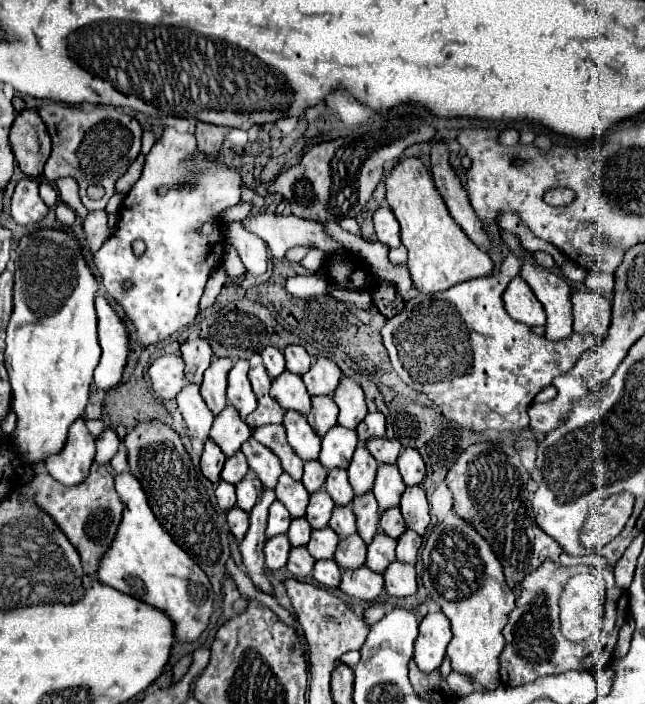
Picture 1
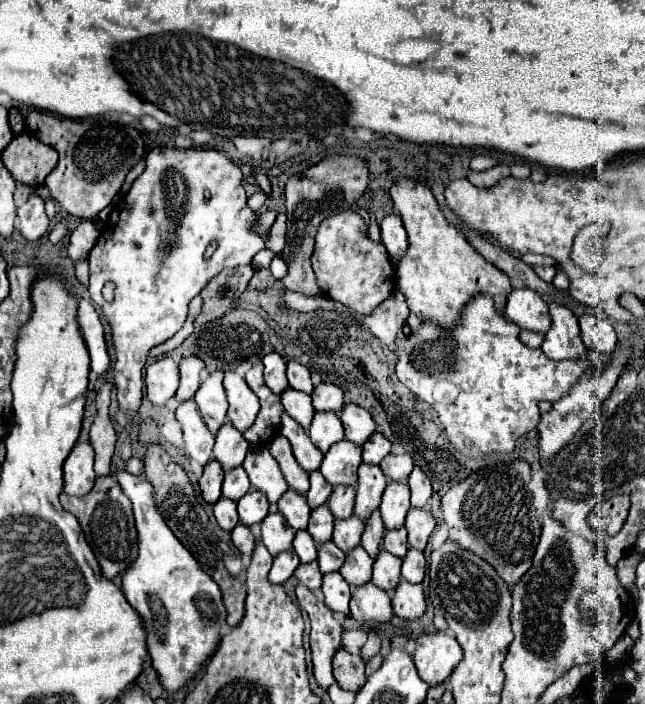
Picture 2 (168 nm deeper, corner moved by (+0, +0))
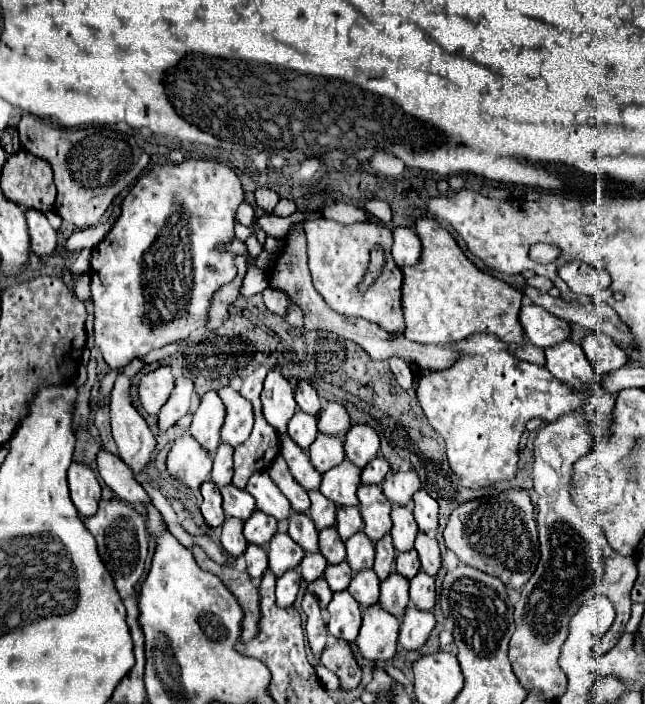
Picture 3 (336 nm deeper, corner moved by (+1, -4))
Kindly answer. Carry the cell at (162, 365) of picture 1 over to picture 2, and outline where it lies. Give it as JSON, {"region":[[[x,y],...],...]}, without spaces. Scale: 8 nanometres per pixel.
{"region":[[[162,357],[146,369],[146,397],[154,405],[166,405],[178,389],[178,365],[172,357]]]}

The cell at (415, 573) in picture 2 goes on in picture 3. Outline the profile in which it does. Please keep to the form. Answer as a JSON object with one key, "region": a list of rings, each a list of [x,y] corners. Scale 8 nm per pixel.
{"region":[[[421,569],[413,579],[409,579],[409,595],[415,607],[431,611],[435,605],[435,579]]]}

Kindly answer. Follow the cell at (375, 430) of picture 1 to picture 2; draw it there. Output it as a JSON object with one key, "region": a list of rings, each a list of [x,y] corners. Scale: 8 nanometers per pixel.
{"region":[[[374,433],[374,437],[370,437],[364,443],[364,463],[378,465],[388,453],[390,453],[390,441],[384,439],[384,435],[380,433]]]}

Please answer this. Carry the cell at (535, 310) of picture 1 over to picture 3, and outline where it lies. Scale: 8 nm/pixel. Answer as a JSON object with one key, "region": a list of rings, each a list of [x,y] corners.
{"region":[[[525,301],[519,311],[519,321],[523,327],[523,335],[529,343],[537,347],[551,347],[559,341],[569,339],[569,323],[551,315],[539,305],[533,305],[531,301]]]}

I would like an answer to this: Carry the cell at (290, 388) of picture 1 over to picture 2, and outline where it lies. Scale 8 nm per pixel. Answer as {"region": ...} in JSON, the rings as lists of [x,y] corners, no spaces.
{"region":[[[286,389],[284,395],[282,395],[282,405],[284,405],[284,411],[308,431],[312,417],[314,417],[310,395],[300,393],[296,389]]]}

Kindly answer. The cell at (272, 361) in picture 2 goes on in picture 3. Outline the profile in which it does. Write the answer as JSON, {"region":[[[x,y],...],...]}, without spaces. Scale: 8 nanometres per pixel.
{"region":[[[273,367],[265,377],[261,401],[263,401],[265,419],[269,421],[269,425],[273,425],[275,431],[285,433],[287,423],[297,409],[297,403],[293,399],[293,387],[277,367]]]}

